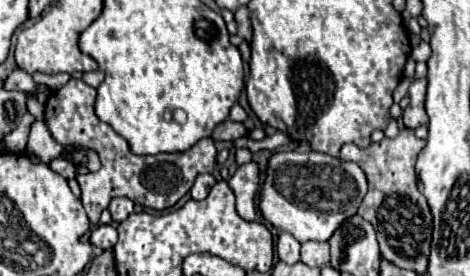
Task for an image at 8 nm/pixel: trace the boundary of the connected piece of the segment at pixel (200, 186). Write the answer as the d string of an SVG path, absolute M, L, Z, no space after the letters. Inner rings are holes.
M209 173L197 175L197 179L195 179L193 187L191 187L191 197L197 199L197 201L199 199L205 199L209 195L209 189L213 187L213 183L215 183L215 177L213 175L209 175Z

